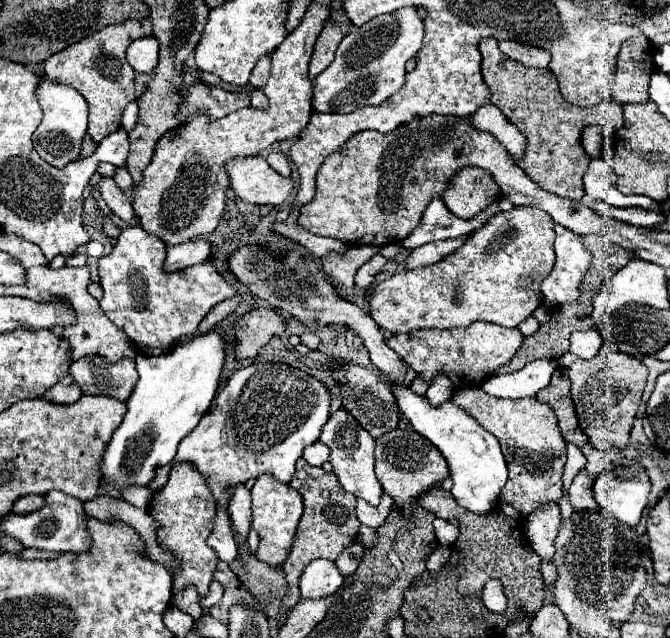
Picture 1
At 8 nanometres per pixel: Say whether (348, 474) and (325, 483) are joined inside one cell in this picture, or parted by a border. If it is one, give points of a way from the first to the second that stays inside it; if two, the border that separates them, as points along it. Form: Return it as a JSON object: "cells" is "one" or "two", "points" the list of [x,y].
{"cells":"two","points":[[333,472],[337,475],[337,478],[339,479],[339,484],[341,484],[341,486],[347,492],[350,492],[353,496],[356,496],[358,499]]}

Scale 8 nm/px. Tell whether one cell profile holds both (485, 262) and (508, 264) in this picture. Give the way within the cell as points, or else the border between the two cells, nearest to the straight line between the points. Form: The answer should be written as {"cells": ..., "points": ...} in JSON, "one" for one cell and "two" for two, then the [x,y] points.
{"cells":"one","points":[[493,273]]}

